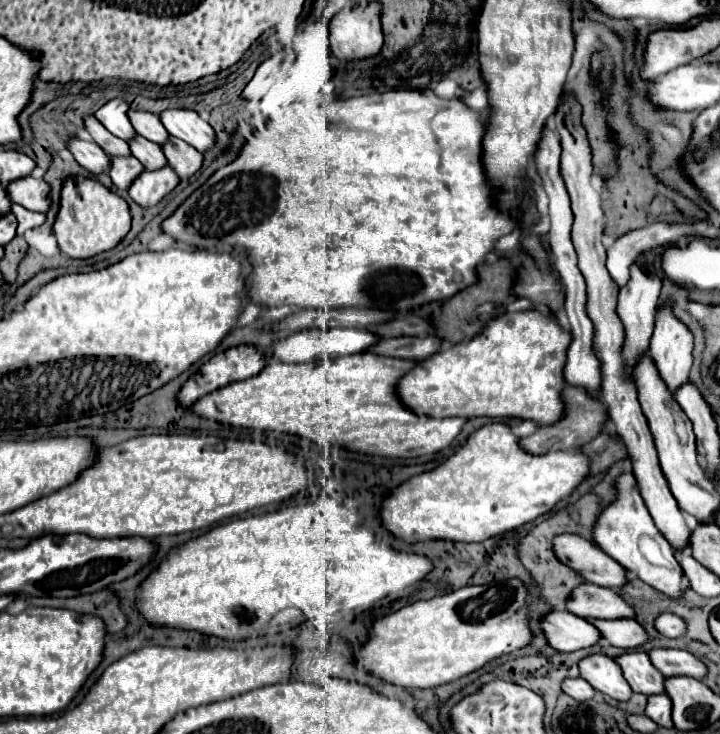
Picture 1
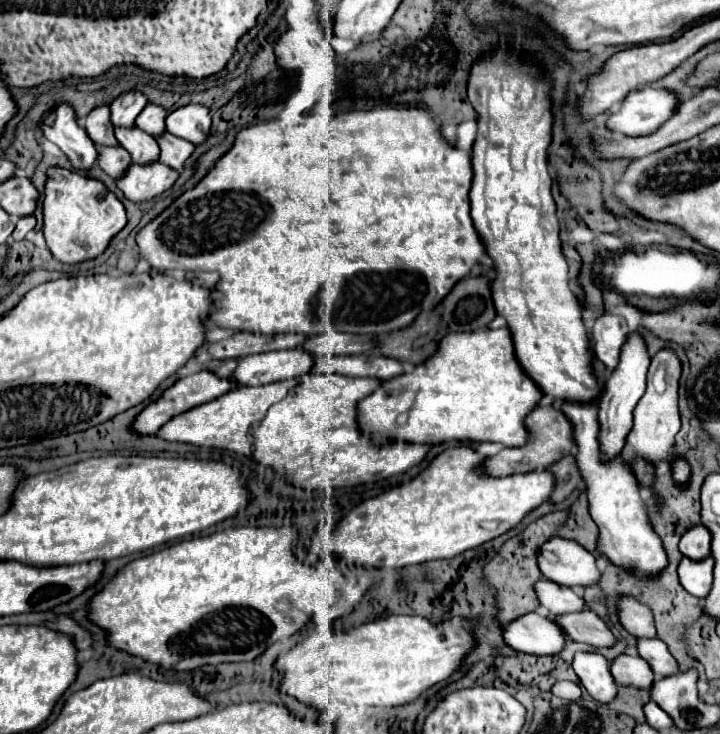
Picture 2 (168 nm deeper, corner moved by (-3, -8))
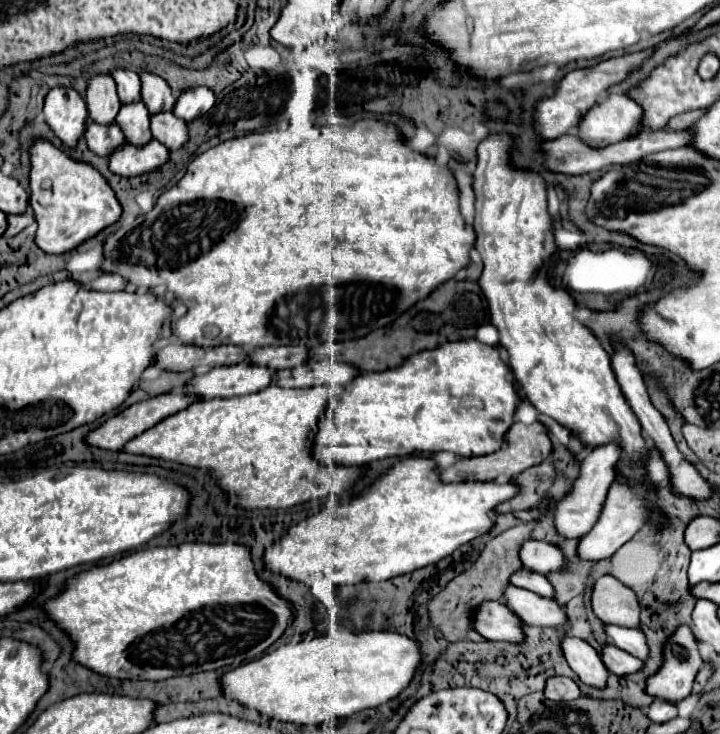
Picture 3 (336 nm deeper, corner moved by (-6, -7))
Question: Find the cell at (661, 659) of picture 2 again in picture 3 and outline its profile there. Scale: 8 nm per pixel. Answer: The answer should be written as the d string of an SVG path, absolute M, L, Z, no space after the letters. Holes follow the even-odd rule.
M606 625L606 633L608 633L608 637L612 639L612 643L616 647L628 651L630 655L636 655L642 661L646 661L650 657L648 639L640 629L626 629L626 627Z

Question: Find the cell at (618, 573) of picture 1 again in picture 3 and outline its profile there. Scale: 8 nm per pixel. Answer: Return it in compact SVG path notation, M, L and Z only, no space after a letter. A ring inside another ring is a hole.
M530 539L522 545L520 559L524 563L524 569L530 569L530 571L536 571L542 575L560 571L566 565L566 555L556 545L550 545L544 541L534 541L534 539Z

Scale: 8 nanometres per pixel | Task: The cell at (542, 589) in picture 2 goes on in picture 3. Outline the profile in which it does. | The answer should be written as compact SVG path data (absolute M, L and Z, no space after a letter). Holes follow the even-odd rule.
M516 571L512 575L512 585L518 585L522 589L528 589L540 597L546 597L546 599L554 599L556 591L554 587L550 585L550 581L546 579L546 575L538 575L534 571Z

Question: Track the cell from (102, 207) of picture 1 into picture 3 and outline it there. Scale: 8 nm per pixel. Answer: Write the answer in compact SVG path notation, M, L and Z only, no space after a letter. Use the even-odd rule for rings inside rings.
M46 139L36 141L30 155L30 205L36 213L36 243L42 251L54 255L68 253L120 219L122 205L116 199L116 193L92 165L70 159Z

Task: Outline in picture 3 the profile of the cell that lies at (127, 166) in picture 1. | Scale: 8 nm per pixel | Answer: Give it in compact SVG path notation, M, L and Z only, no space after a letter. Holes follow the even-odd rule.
M98 123L86 125L86 141L88 141L88 149L104 159L108 159L116 149L120 149L126 143L124 133L120 131L118 125L102 127Z

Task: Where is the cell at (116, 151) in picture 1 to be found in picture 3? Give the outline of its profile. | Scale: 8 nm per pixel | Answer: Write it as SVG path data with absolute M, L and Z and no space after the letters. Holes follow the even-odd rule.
M96 75L88 81L88 121L100 125L114 125L120 111L116 83L108 75Z

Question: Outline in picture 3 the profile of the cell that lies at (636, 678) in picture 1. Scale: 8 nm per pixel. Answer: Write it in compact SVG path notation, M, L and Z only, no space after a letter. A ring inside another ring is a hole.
M606 645L604 651L602 651L602 661L606 665L606 669L618 677L624 677L624 675L630 675L630 673L636 673L640 671L644 665L638 657L614 647L614 645Z

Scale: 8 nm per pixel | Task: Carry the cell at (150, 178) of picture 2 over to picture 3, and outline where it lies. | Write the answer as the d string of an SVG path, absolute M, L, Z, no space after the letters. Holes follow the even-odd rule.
M152 139L146 147L128 147L126 143L126 151L118 151L118 155L112 155L112 159L108 161L112 173L128 179L158 171L170 161L170 153L166 151L166 147L162 147L162 143Z

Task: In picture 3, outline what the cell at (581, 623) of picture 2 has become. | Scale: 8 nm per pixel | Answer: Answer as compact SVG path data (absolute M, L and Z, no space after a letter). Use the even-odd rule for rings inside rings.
M510 585L506 589L506 605L526 623L538 627L562 627L568 623L566 607L554 599L544 599L526 589Z

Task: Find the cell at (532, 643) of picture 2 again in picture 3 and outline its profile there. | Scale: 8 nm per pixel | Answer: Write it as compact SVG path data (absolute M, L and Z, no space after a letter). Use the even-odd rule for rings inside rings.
M482 603L474 609L474 629L490 641L524 643L524 623L504 603Z

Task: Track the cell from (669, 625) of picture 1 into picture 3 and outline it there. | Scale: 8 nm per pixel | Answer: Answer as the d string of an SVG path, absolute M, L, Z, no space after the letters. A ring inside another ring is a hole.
M604 575L596 581L592 593L592 609L606 625L628 629L638 627L642 611L634 591L610 575Z

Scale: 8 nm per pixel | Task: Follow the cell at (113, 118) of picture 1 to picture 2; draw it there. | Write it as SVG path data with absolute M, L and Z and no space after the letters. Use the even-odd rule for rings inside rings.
M135 90L123 92L121 96L117 96L111 102L111 122L115 126L131 126L131 124L135 124L135 118L145 108L145 104L147 104L145 94L135 92Z

